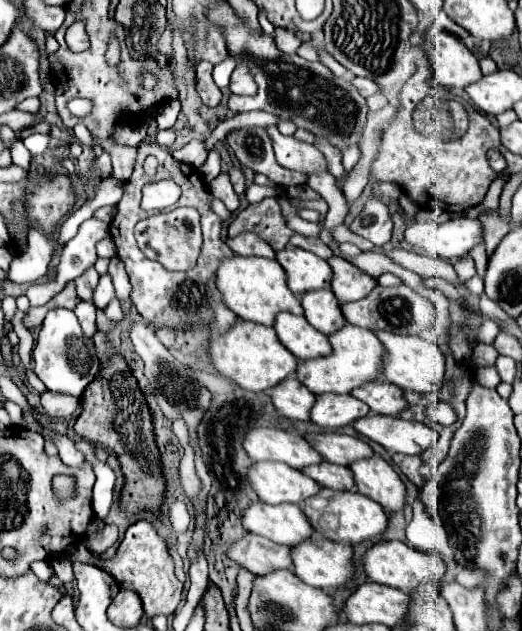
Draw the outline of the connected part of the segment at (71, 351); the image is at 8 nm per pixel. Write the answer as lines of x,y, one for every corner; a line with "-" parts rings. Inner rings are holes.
53,309
47,313
37,345
33,349
33,371
35,375
45,383
49,391
55,393
65,393
73,397
81,397
85,387
95,379
99,371
99,359
95,345
89,337
83,335
77,317
69,309

